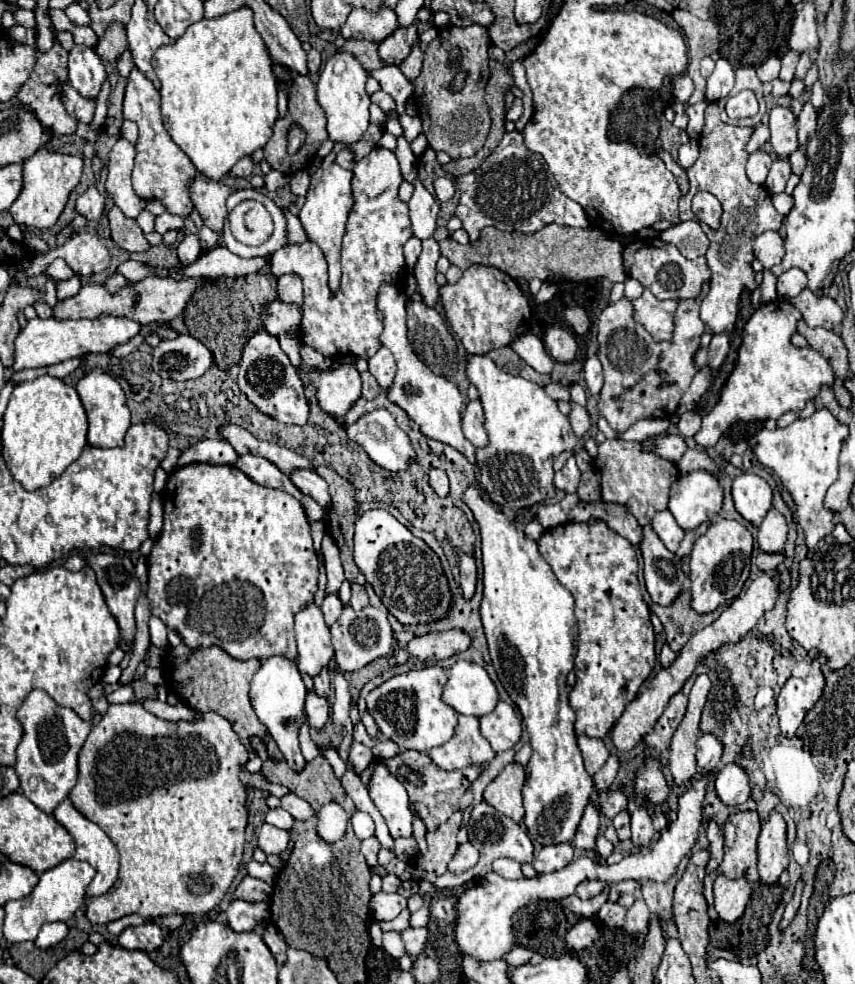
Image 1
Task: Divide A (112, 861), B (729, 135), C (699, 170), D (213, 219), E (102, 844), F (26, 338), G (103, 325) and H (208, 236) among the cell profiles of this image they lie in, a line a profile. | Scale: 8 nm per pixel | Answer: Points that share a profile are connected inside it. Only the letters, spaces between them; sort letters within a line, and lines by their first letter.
A E
B C
D
F G
H

